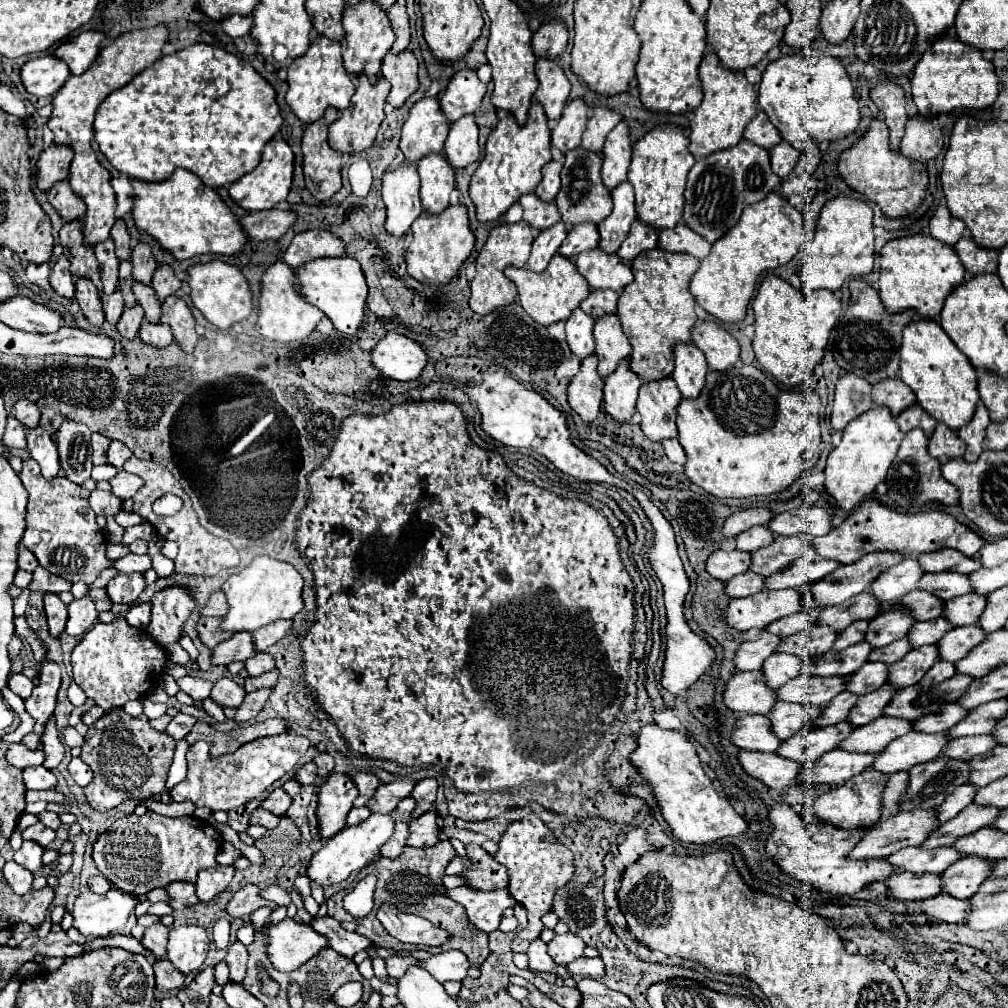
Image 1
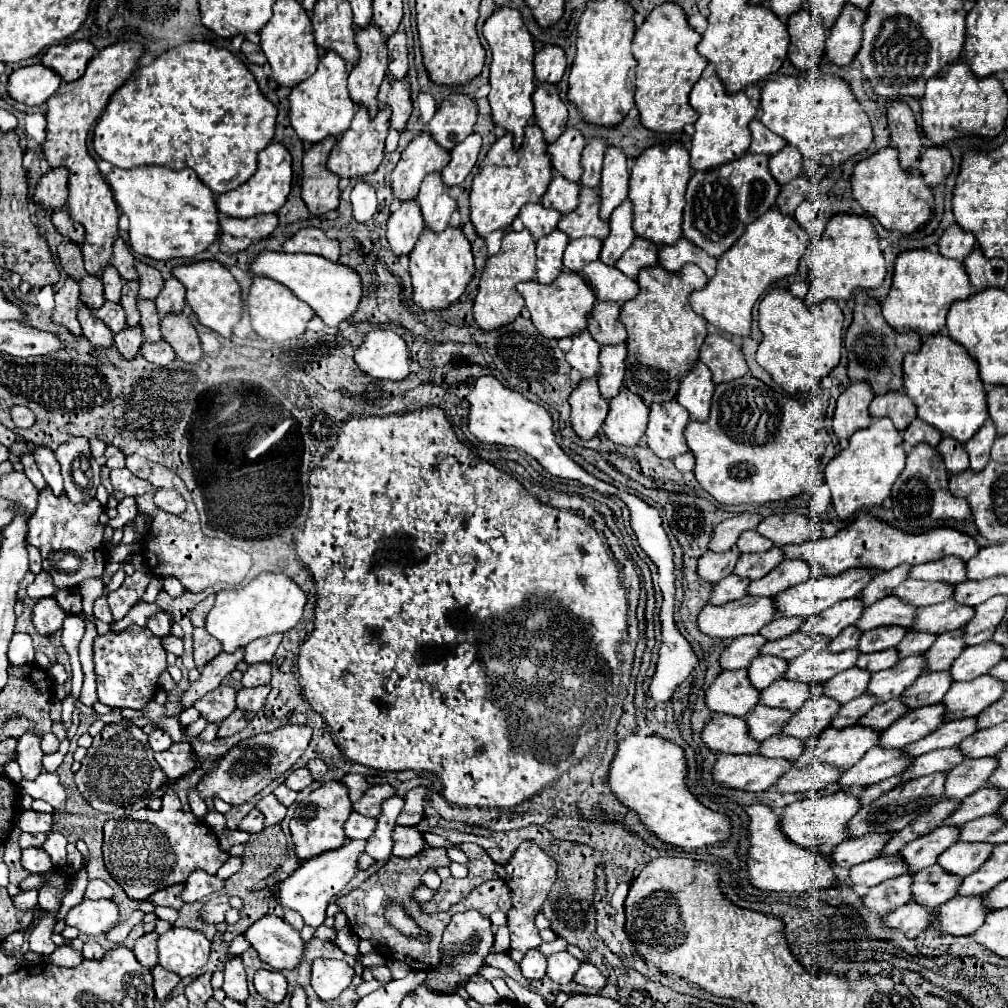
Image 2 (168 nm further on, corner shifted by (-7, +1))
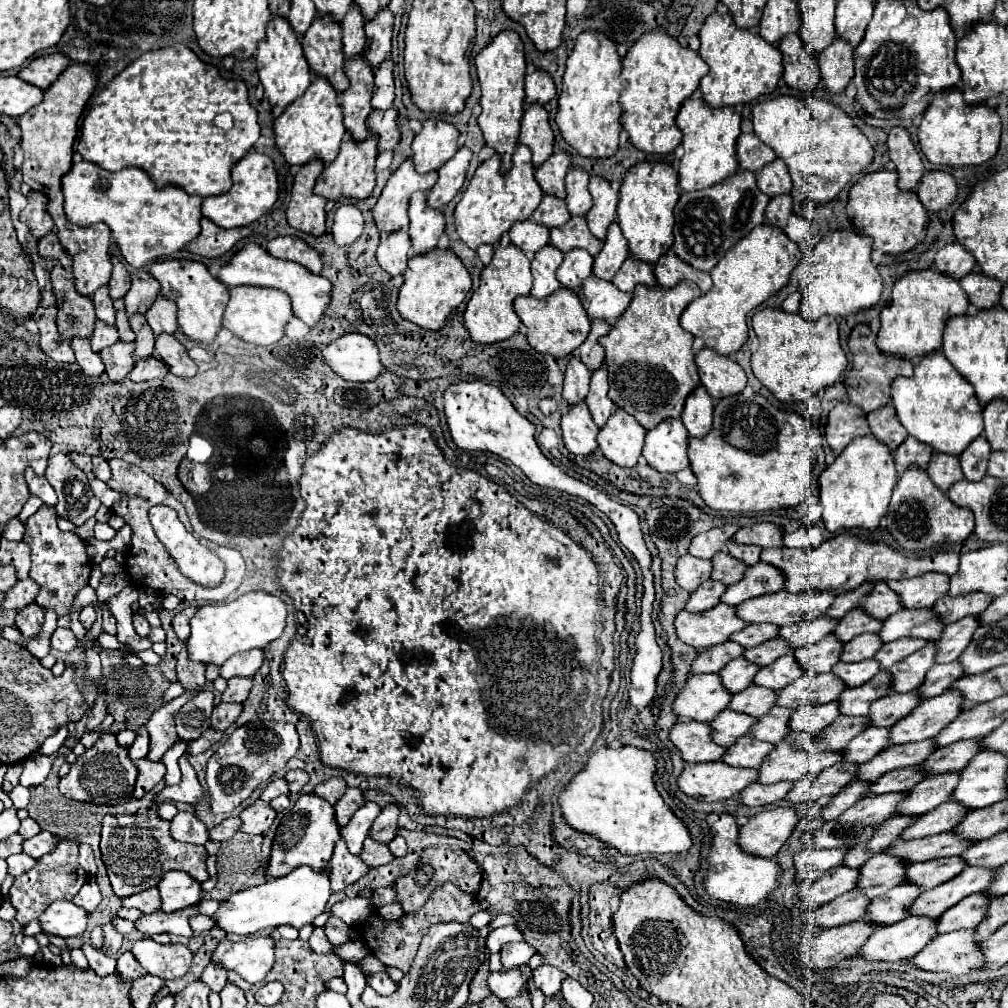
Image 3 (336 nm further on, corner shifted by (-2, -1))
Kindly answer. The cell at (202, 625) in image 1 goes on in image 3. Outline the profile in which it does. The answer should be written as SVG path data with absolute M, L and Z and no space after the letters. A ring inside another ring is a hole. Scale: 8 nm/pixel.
M185 648L177 658L177 680L183 684L185 692L199 692L205 686L205 664L189 660Z

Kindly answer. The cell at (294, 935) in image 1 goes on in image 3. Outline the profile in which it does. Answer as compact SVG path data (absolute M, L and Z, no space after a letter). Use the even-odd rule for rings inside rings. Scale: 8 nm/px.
M247 936L241 940L223 940L215 948L211 962L225 970L235 970L245 982L261 982L275 962L275 940L263 936Z

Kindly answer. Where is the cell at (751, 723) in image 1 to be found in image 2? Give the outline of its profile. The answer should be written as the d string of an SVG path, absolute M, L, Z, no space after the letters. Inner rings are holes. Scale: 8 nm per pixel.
M722 714L714 716L714 720L706 724L702 740L706 742L706 746L710 750L722 752L722 754L758 754L758 750L760 750L760 742L756 742L748 734L746 718L736 718L736 716L722 716Z

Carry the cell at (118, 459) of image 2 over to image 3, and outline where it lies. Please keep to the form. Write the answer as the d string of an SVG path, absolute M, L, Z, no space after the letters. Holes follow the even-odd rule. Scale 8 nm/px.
M93 456L93 474L95 478L107 482L111 478L111 470L109 470L109 462L101 456Z

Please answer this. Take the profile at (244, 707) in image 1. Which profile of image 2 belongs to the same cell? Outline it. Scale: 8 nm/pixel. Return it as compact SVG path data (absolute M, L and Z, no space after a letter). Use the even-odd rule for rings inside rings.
M234 710L222 724L220 724L220 730L218 730L218 738L226 738L226 736L232 736L240 730L244 730L246 726L250 724L250 718L244 718L244 710Z

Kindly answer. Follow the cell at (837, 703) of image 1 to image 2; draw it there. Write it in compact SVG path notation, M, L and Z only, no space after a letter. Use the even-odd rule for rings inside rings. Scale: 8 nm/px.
M824 694L812 698L784 726L784 734L794 738L812 738L812 734L820 734L820 730L826 730L832 724L832 716L836 716L840 706L842 704L832 702L832 698L824 698Z

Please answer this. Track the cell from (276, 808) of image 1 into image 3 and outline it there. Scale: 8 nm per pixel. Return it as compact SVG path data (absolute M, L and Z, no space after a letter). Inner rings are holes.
M255 800L251 806L247 806L241 814L241 832L245 834L263 834L275 818L275 810L269 804L263 804L261 800Z

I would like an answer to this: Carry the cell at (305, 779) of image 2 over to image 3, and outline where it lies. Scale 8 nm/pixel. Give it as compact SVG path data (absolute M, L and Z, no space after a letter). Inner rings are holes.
M277 778L277 780L273 780L273 782L269 782L267 784L267 788L261 792L261 800L263 802L271 802L273 798L277 798L277 796L281 796L281 794L287 794L287 788L289 784L287 784L287 780L285 778Z

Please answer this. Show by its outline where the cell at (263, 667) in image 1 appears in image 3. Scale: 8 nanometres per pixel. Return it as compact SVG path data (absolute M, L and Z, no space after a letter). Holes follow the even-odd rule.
M231 678L227 682L227 690L221 694L221 702L243 702L249 696L249 690L253 686L251 678Z

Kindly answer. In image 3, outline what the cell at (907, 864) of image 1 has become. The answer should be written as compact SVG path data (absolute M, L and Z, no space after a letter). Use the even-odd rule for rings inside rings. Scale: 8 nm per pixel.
M847 866L831 868L831 872L825 872L819 880L801 880L797 886L797 896L809 908L817 908L841 896L843 892L853 890L857 878L859 878L859 870L851 870Z

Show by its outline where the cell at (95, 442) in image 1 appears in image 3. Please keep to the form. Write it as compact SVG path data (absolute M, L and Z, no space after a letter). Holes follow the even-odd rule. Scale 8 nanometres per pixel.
M73 452L73 454L69 454L69 458L71 458L71 462L73 462L77 468L81 468L85 474L91 474L91 468L93 468L93 464L91 464L91 456Z

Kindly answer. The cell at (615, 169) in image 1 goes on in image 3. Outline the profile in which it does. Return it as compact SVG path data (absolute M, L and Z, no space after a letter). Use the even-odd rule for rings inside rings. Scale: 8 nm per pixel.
M599 176L591 178L589 192L593 196L593 206L587 212L585 220L587 220L591 234L595 234L595 238L603 242L607 236L609 224L615 222L615 208L619 202L619 194L611 188L611 184L607 180L603 180Z

